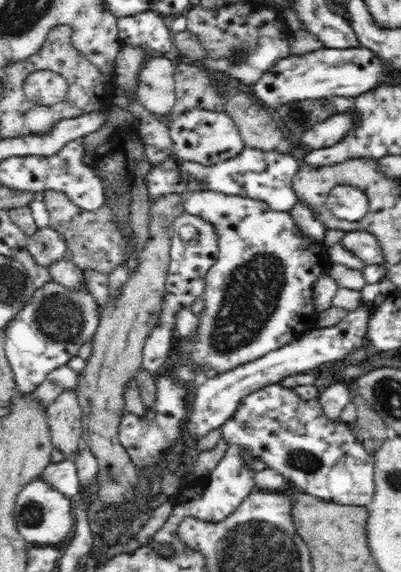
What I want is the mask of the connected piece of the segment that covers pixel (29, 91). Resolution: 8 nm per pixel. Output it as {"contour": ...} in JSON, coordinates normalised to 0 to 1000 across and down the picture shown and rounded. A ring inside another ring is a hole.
{"contour":[[[125,122],[72,128],[55,149],[62,177],[97,182],[105,192],[165,173],[165,140]]]}

